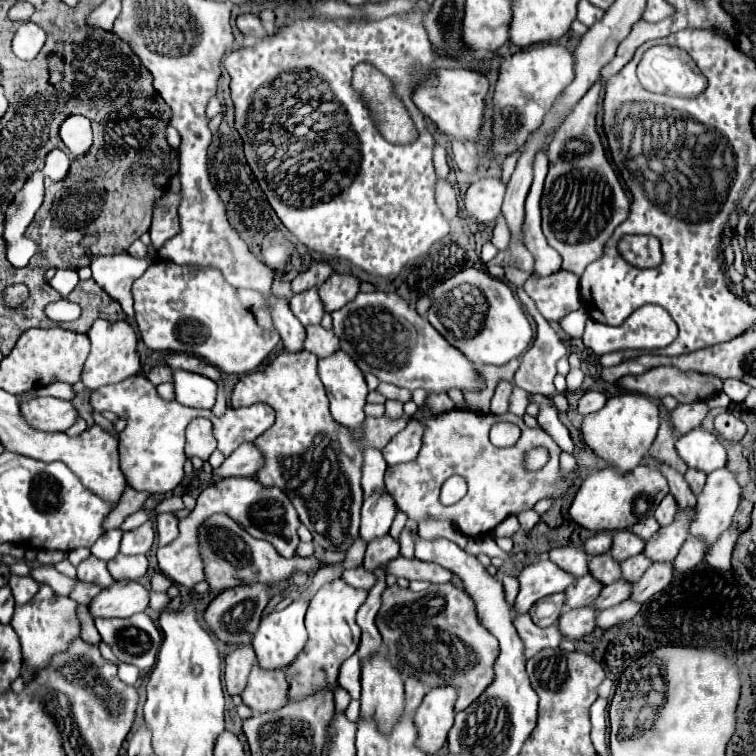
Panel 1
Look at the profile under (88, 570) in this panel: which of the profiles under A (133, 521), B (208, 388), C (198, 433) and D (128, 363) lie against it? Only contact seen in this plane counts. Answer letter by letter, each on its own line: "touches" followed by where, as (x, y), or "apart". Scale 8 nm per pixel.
A: apart
B: apart
C: apart
D: apart

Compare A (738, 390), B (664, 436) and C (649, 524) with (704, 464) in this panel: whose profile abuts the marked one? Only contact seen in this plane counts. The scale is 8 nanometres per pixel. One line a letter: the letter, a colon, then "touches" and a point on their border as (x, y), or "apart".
A: apart
B: touches (678, 453)
C: apart

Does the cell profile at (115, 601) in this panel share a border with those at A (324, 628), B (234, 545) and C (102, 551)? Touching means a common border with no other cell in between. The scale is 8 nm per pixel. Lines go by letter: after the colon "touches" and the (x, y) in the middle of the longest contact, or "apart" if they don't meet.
A: apart
B: apart
C: apart

